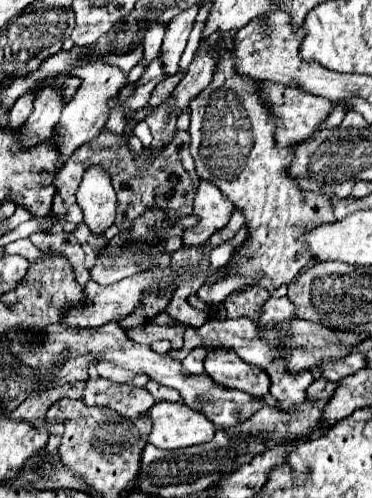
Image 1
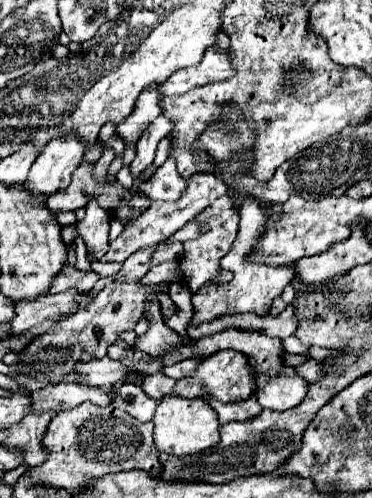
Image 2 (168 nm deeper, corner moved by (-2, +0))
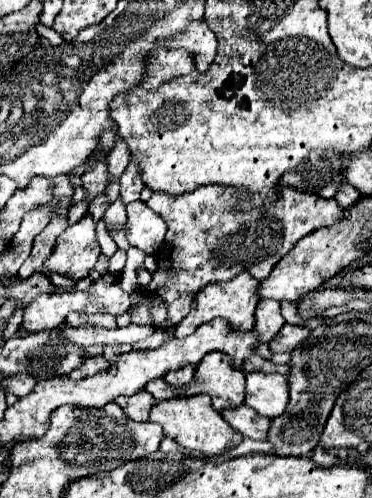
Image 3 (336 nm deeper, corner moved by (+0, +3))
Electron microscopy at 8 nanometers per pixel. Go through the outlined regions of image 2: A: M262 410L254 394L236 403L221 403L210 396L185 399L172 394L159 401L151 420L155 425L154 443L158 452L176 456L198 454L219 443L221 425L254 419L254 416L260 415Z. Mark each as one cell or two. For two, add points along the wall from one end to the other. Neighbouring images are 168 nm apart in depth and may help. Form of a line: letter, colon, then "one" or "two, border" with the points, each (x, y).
A: two, border (203, 397), (217, 415), (220, 425)

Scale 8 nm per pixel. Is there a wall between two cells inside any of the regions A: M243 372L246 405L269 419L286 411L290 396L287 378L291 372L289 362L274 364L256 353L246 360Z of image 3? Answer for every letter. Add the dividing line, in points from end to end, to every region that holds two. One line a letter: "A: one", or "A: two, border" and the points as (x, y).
A: two, border (245, 372), (254, 370), (279, 372), (286, 376)

